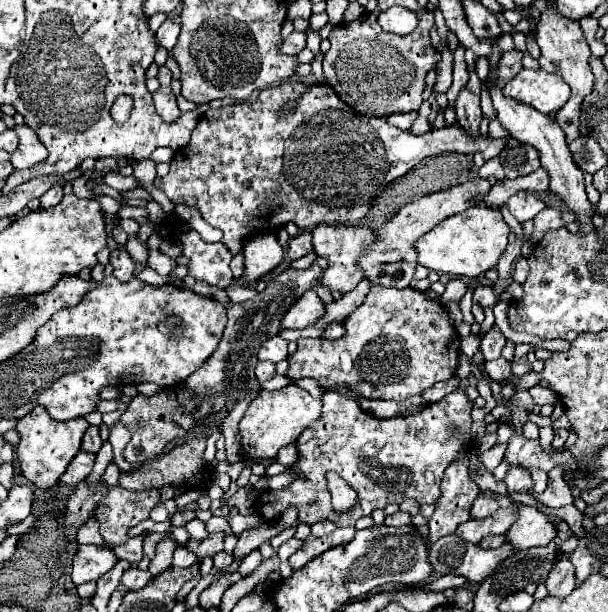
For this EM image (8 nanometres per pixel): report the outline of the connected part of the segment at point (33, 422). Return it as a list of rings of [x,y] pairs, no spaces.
[[[40,407],[32,409],[32,413],[24,415],[16,425],[16,431],[22,437],[16,451],[18,451],[18,461],[20,461],[20,469],[22,469],[24,477],[28,481],[32,481],[34,485],[38,485],[40,489],[54,487],[58,483],[60,475],[66,471],[68,463],[80,451],[80,441],[84,437],[84,429],[88,429],[88,421],[84,417],[76,417],[72,421],[52,421],[52,417],[48,417],[48,411],[40,409]]]

